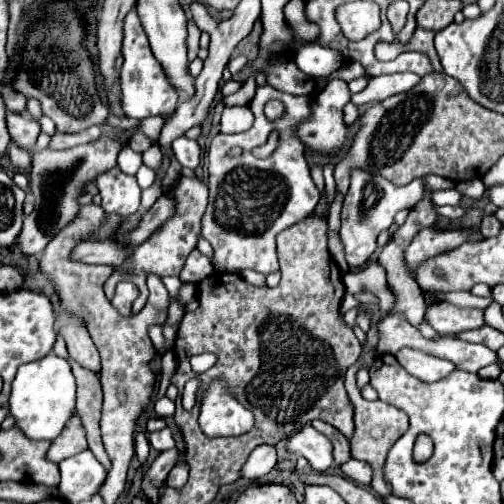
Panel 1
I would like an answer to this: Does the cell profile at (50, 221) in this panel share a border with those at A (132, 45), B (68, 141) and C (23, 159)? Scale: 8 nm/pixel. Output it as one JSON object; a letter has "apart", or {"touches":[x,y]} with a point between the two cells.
{"A":{"touches":[151,116]},"B":{"touches":[74,146]},"C":{"touches":[31,163]}}

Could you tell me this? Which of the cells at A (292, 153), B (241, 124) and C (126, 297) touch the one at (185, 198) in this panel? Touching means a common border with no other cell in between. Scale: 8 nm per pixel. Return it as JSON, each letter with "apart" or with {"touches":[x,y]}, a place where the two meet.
{"A":{"touches":[204,211]},"B":"apart","C":{"touches":[136,288]}}

